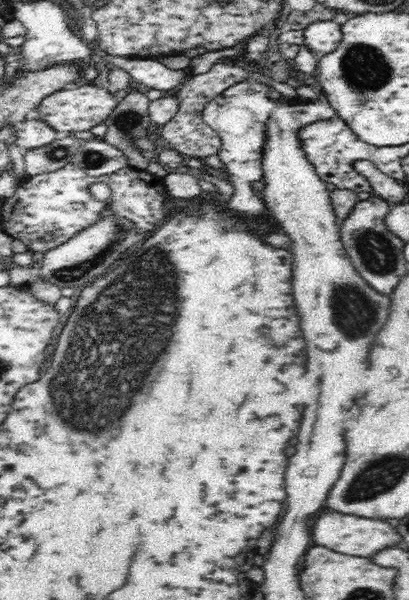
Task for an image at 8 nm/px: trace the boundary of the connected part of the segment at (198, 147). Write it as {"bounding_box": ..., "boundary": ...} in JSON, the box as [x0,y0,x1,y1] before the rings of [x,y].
{"bounding_box":[162,61,250,158],"boundary":[[[222,61],[214,64],[206,73],[198,75],[186,75],[187,79],[177,92],[179,98],[178,112],[170,122],[162,126],[162,141],[169,148],[181,152],[185,156],[203,158],[215,154],[220,150],[220,136],[203,121],[204,107],[218,94],[222,94],[229,86],[250,78],[244,66],[223,64]]]}

